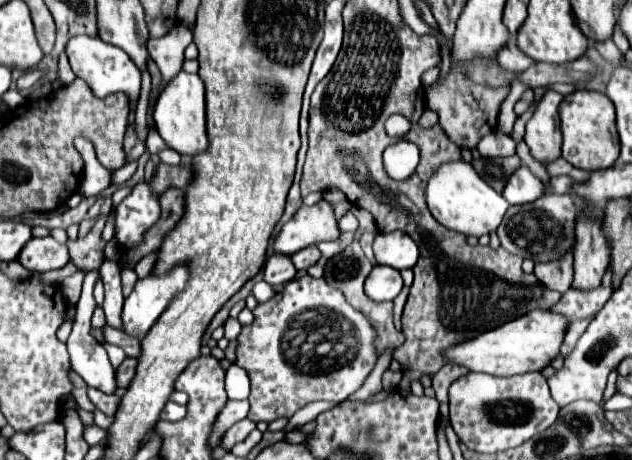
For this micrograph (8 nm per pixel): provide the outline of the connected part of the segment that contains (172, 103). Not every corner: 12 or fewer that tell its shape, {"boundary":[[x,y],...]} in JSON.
{"boundary":[[180,72],[154,108],[168,148],[194,156],[208,148],[204,82]]}

